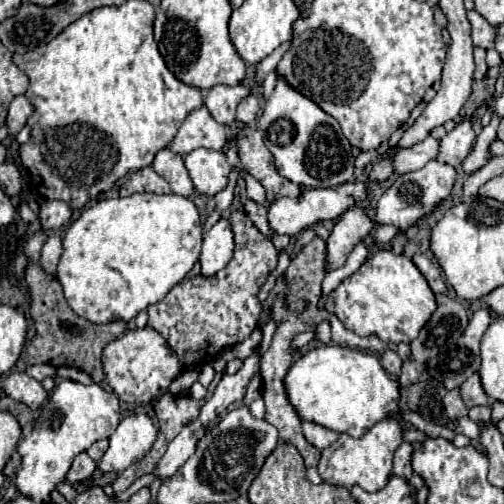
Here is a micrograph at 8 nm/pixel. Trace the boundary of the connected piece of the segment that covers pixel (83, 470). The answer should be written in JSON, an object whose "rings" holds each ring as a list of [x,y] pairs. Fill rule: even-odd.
{"rings":[[[79,453],[79,455],[75,457],[69,473],[67,473],[66,480],[69,481],[69,483],[85,481],[85,479],[89,479],[89,477],[93,475],[95,467],[97,467],[97,463],[95,463],[87,453]]]}

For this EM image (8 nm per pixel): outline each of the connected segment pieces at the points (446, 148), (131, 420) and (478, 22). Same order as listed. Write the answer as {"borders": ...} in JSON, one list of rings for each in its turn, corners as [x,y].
{"borders":[[[[465,119],[439,141],[437,161],[447,163],[451,167],[459,167],[473,149],[473,143],[475,143],[475,131],[471,127],[471,121]]],[[[133,413],[125,417],[115,433],[109,437],[109,449],[99,461],[103,473],[121,473],[129,465],[137,463],[153,447],[157,439],[157,427],[145,413]]],[[[467,11],[467,19],[471,23],[471,37],[475,47],[491,49],[495,39],[495,27],[491,27],[477,11]]]]}

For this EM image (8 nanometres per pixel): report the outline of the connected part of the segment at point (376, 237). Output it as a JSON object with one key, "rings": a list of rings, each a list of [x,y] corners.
{"rings":[[[379,225],[375,229],[375,233],[369,237],[369,243],[371,243],[371,247],[385,245],[387,241],[391,241],[395,237],[395,233],[397,233],[397,229],[393,225]]]}

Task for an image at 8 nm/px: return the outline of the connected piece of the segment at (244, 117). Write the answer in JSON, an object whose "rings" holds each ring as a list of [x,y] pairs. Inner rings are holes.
{"rings":[[[247,95],[247,97],[239,103],[239,107],[237,107],[237,121],[249,125],[249,123],[253,123],[253,121],[257,119],[259,111],[261,111],[259,99],[253,97],[253,95]]]}

